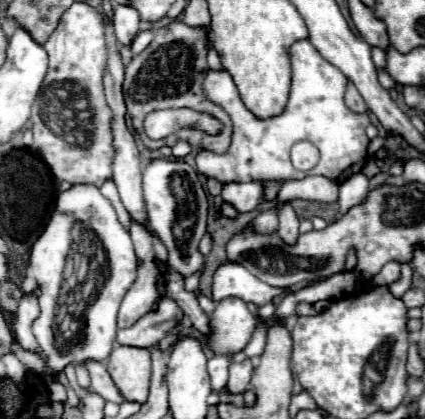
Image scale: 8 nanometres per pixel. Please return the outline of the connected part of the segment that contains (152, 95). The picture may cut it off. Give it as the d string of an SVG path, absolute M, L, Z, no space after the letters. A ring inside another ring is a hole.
M175 19L165 27L155 29L155 37L149 43L149 47L135 55L131 63L125 67L125 81L123 81L123 97L127 105L127 113L131 115L133 129L149 149L159 149L163 145L173 147L177 141L187 141L195 151L205 149L213 153L225 153L231 143L231 119L229 115L215 103L207 99L203 93L203 71L197 71L195 61L207 61L207 31L203 27L189 27L183 21ZM173 107L193 107L199 111L209 111L211 115L217 115L217 119L223 121L221 135L205 135L203 131L191 131L183 129L175 135L169 135L161 141L153 141L143 131L143 119L147 113L155 109L173 109Z

